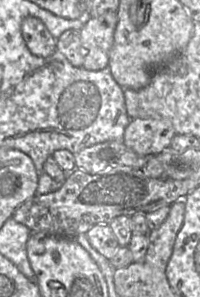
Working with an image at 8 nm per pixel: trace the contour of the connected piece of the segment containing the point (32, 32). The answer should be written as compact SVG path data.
M28 16L21 23L24 41L33 55L39 57L51 56L56 51L57 38L38 18Z

